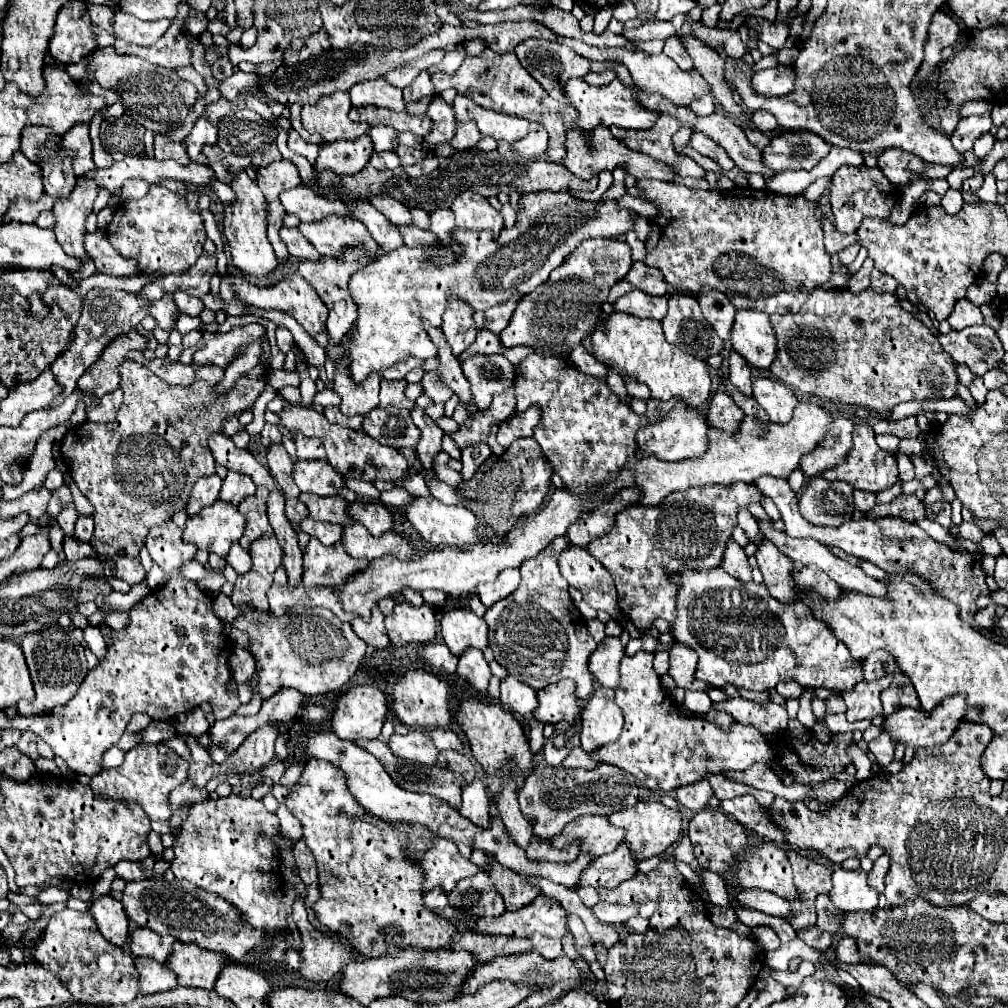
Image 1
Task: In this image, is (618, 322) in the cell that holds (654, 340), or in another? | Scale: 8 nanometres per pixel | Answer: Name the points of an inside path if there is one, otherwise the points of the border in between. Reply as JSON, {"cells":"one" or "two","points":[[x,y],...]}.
{"cells":"one","points":[[636,332]]}

